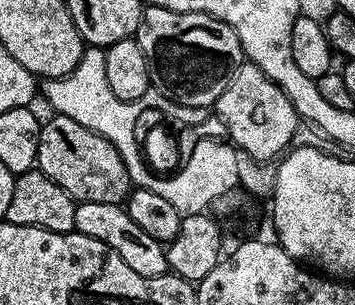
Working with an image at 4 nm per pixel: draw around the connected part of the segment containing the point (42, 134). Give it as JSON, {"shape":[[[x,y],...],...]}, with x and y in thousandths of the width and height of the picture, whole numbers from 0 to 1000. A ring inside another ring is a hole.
{"shape":[[[144,377],[135,397],[113,407],[104,551],[223,666],[259,659],[268,672],[335,679],[355,662],[375,616],[369,577],[330,482],[318,482],[307,456],[251,430],[251,416],[228,416],[228,403],[192,384]]]}

